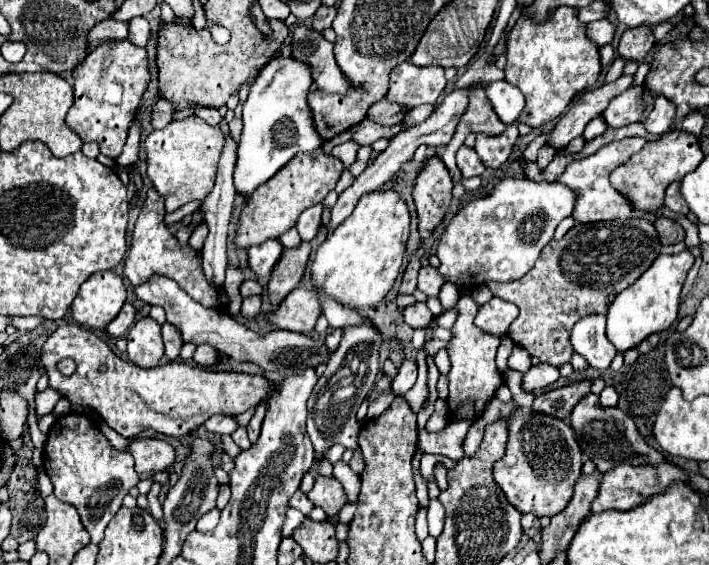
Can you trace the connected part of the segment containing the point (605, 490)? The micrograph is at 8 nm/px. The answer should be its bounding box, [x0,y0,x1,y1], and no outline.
[591,464,687,512]

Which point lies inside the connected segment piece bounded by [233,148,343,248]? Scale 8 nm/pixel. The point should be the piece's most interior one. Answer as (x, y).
(274, 208)

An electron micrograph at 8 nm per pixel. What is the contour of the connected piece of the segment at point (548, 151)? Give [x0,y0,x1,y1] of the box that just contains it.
[537,146,557,170]

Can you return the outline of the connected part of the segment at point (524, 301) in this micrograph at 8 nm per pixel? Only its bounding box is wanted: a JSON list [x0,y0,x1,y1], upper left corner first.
[487,218,661,366]

